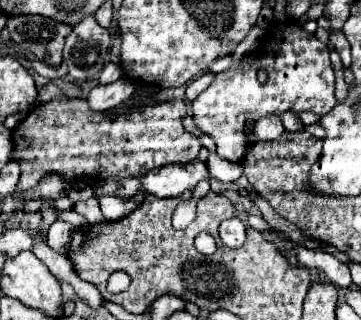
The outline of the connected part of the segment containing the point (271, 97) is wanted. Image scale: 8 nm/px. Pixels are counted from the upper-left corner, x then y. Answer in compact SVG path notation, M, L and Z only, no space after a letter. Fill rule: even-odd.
M286 18L284 22L276 22L272 26L272 30L262 36L262 40L268 40L268 42L264 42L264 46L258 46L254 50L254 58L248 56L242 60L234 60L230 68L214 74L212 84L192 102L192 118L194 118L196 128L200 132L208 134L216 144L216 154L230 162L240 162L248 150L248 134L244 128L246 124L252 124L268 114L282 116L286 110L292 110L296 114L310 110L310 112L322 116L322 114L328 114L328 110L332 110L332 106L336 106L336 98L334 98L336 80L334 80L332 64L330 64L330 48L324 42L320 42L316 38L316 34L306 32L302 26L294 24L292 18ZM261 68L268 72L266 84L260 84L256 78L256 74Z

